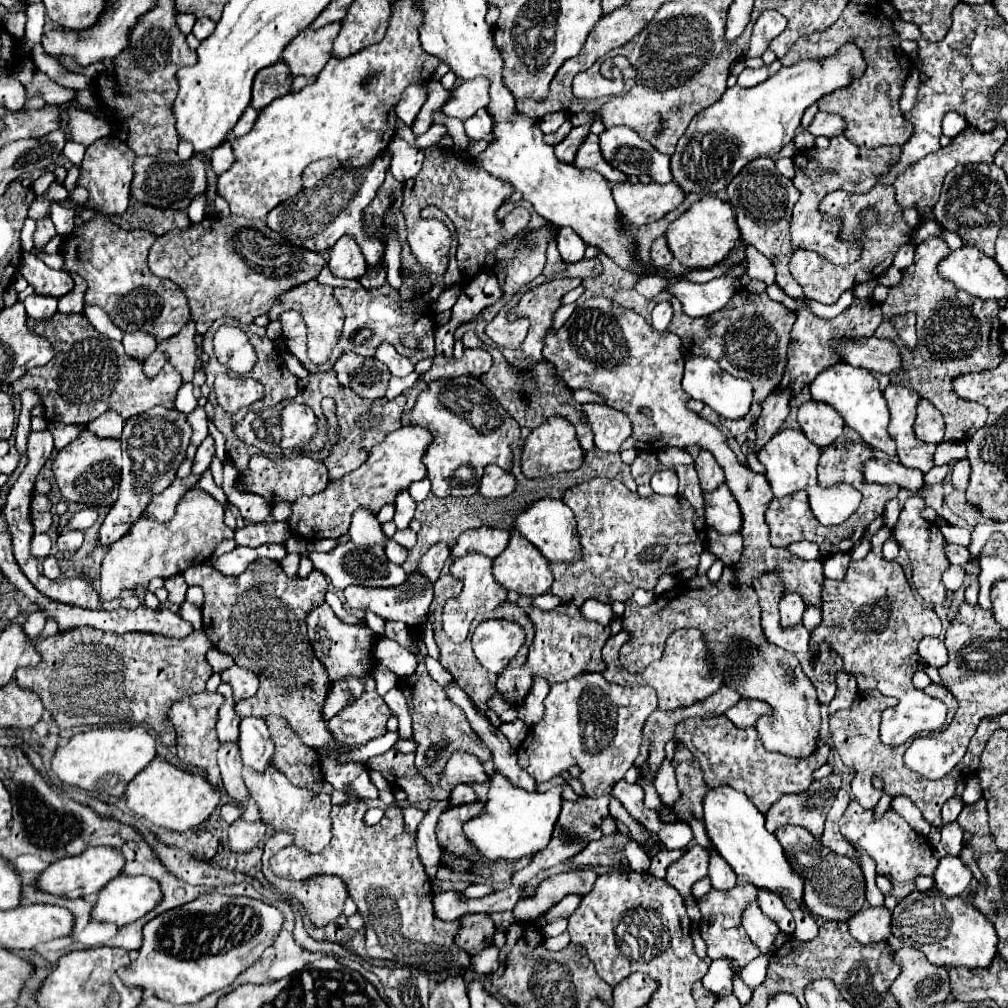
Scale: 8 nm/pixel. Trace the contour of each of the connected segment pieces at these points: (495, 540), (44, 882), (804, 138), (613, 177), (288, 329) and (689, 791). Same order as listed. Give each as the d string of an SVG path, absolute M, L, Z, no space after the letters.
M474 528L474 530L466 530L458 542L452 546L452 554L454 558L466 556L470 552L480 552L488 558L496 558L500 552L504 552L504 548L508 546L510 540L510 530L502 530L502 528Z
M94 846L90 850L84 850L78 856L66 856L54 864L50 864L38 878L38 886L40 890L54 894L54 896L66 896L66 898L84 898L90 894L98 894L98 890L102 890L102 886L106 886L106 882L114 880L116 876L120 876L122 868L124 868L124 858L118 850L110 848L110 846Z
M800 130L794 138L794 144L798 150L808 150L808 148L814 148L814 136L812 134L806 134L806 130Z
M590 134L586 138L586 142L580 146L574 166L578 168L588 168L588 170L596 170L600 172L604 178L608 178L610 184L618 184L618 182L628 182L628 176L622 174L620 170L614 170L614 166L610 166L604 158L602 158L602 150L598 146L598 136Z
M294 310L284 312L280 316L282 322L282 338L284 344L288 346L288 350L308 368L308 372L320 370L320 366L312 364L308 358L308 342L306 342L306 324L302 322L302 316Z
M678 746L678 756L688 756L688 762L684 762L684 760L678 760L678 758L674 758L676 762L678 762L678 772L676 772L676 778L678 778L678 790L680 790L680 800L678 802L674 802L672 806L666 806L666 804L662 804L660 806L660 810L658 810L658 818L662 820L662 822L688 822L692 816L694 818L698 818L698 820L702 820L702 796L706 796L706 784L704 784L704 780L702 780L702 768L698 766L698 760L690 754L690 750L686 748L686 746Z

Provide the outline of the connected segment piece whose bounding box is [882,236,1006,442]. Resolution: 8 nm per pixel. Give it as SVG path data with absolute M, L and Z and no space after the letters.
M928 236L924 242L920 242L916 248L914 264L908 270L902 270L902 280L890 288L888 298L882 302L882 310L890 310L886 314L886 318L890 318L890 314L894 314L896 310L914 310L918 316L918 350L906 350L904 346L900 348L902 368L892 372L890 380L898 382L902 386L914 388L920 396L924 396L928 402L932 402L944 414L944 420L946 420L946 438L944 440L960 442L984 426L984 422L988 418L988 410L982 404L968 402L968 400L954 396L954 392L950 390L952 378L956 378L960 374L968 374L972 370L992 370L1002 362L1006 352L1000 342L1002 324L998 320L998 310L1000 310L998 302L974 298L970 294L966 294L964 290L958 290L952 282L946 282L938 274L938 262L942 258L946 258L946 254L950 254L950 248L942 236Z

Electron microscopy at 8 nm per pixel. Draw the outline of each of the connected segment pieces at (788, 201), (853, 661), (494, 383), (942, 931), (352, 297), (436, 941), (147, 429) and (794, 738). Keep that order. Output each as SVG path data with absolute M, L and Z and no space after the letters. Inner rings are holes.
M758 158L750 162L726 188L728 200L732 208L736 208L736 220L742 232L742 240L752 244L758 252L770 258L776 266L776 284L794 300L806 300L802 294L800 284L790 274L790 258L796 252L794 244L790 242L790 216L792 208L798 200L798 190L794 188L792 180L786 176L778 176L776 168L770 158Z
M881 528L871 538L872 550L864 560L850 560L850 566L846 570L846 576L842 580L828 580L822 584L822 624L810 634L810 652L816 657L820 642L828 642L836 652L842 654L844 670L852 674L858 682L858 690L880 690L882 694L898 698L898 704L882 714L880 724L880 740L890 746L906 744L910 738L914 738L920 732L934 732L942 728L946 722L946 704L926 696L924 692L916 690L912 684L912 676L918 670L926 668L926 662L922 662L922 656L918 654L918 644L924 636L940 636L940 618L936 616L934 608L920 604L912 596L912 588L904 576L904 570L898 562L888 562L882 558L883 544L890 538L890 530Z
M472 330L462 336L462 342L466 348L484 348L492 354L494 364L486 374L482 374L482 384L486 388L490 388L490 392L498 398L498 402L504 406L504 410L510 414L510 418L514 418L520 424L520 428L526 426L532 430L532 428L538 428L548 416L564 416L576 426L576 434L578 434L582 450L596 448L594 432L588 424L581 405L574 400L572 390L558 378L558 374L554 374L554 368L550 366L550 362L542 360L542 362L538 362L538 366L530 366L530 370L526 370L526 374L518 374L518 370L510 370L510 364L506 362L506 358L502 356L502 352L496 346L484 344Z
M936 888L926 892L908 894L892 910L892 934L906 946L918 948L936 966L966 966L986 968L996 956L996 930L994 924L972 906L970 900L960 896L946 898Z
M384 284L376 290L350 290L350 288L334 288L334 296L340 304L340 308L344 310L346 314L346 322L344 322L344 330L328 358L326 364L334 364L338 360L338 356L346 350L346 348L352 348L356 354L360 356L366 356L366 358L372 358L376 354L376 348L382 344L382 342L388 342L396 348L398 354L410 358L412 362L420 362L424 358L434 358L434 330L436 330L436 320L430 312L430 308L422 310L420 314L416 312L416 300L402 300L398 290L394 290L392 286ZM408 332L414 332L418 338L420 338L420 344L422 348L418 350L408 350L400 344L400 336L408 334Z
M346 790L348 802L342 806L332 806L330 820L332 820L332 840L330 844L320 852L320 854L304 854L304 850L297 848L294 844L286 846L280 850L276 856L270 858L272 872L280 878L288 880L304 880L312 878L318 874L336 874L344 880L348 886L348 894L354 898L358 912L364 918L364 928L366 928L366 952L370 958L380 958L380 960L394 960L394 962L410 962L418 968L426 968L428 972L440 972L448 968L450 962L456 962L456 968L468 968L470 966L470 956L460 950L454 944L454 936L460 928L460 920L454 922L444 922L438 920L432 908L432 886L430 878L424 870L424 864L420 862L418 850L416 850L416 834L408 834L404 830L404 818L402 818L402 808L400 806L388 806L382 820L376 826L366 826L364 814L368 810L366 802Z
M164 406L150 408L138 414L138 418L126 420L124 432L120 436L122 458L124 458L122 474L120 474L120 496L100 528L102 546L110 546L118 538L124 538L130 532L134 520L138 520L146 512L150 498L154 494L160 494L174 482L176 470L186 458L190 436L192 436L192 428L186 422L186 416L178 410L168 410Z
M724 568L718 582L710 582L708 576L694 576L688 582L678 582L670 592L660 594L646 608L638 606L634 600L626 602L626 612L622 620L622 630L630 634L630 642L626 642L620 650L620 662L628 672L642 672L648 664L661 658L665 642L669 635L678 628L698 628L706 636L706 644L712 652L712 660L718 664L718 670L724 674L724 684L738 690L744 698L758 698L772 706L772 716L762 716L756 722L756 730L760 734L766 750L778 750L792 758L806 758L816 750L816 740L820 734L820 702L816 698L816 690L808 676L804 674L800 662L788 650L782 650L770 644L760 628L760 606L758 596L752 586L742 586L734 578L732 568Z

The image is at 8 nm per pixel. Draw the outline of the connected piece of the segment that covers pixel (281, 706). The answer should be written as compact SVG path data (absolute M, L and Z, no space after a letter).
M268 558L254 562L254 564L252 564L252 566L248 566L248 570L246 570L246 572L242 572L240 576L224 576L224 574L220 574L218 570L214 570L214 568L212 568L212 566L208 566L208 564L192 566L192 568L188 568L182 576L184 576L184 580L188 582L188 586L202 586L202 588L204 588L204 604L202 604L204 632L210 636L210 640L212 640L214 648L218 648L218 650L222 650L222 652L230 654L230 656L236 660L236 664L238 664L240 668L252 670L252 672L258 676L258 680L260 680L260 690L258 690L258 694L256 694L254 698L246 698L246 700L242 700L242 702L238 702L238 704L236 704L236 712L238 712L238 716L240 716L240 718L246 718L246 716L266 718L268 714L278 714L278 716L284 716L284 718L288 720L288 724L292 726L292 730L294 730L294 732L298 732L298 736L302 738L302 742L304 742L306 746L310 746L310 748L322 748L322 750L326 750L326 752L328 752L330 756L334 756L334 758L336 758L336 756L340 756L340 754L344 752L344 748L340 748L340 746L334 742L334 736L330 734L330 730L328 730L328 726L326 726L326 722L324 722L324 718L322 718L322 714L324 714L324 712L322 712L322 706L324 706L326 696L328 696L328 692L330 692L330 678L326 678L326 668L322 668L322 662L318 662L318 658L314 656L314 650L312 650L312 646L310 646L310 642L308 642L306 624L304 624L306 614L308 614L312 608L316 608L318 604L322 604L322 602L324 602L324 594L326 594L326 590L328 590L328 580L326 580L326 576L321 571L315 569L307 578L298 578L298 576L294 576L296 578L288 578L288 576L282 572L280 564L278 564L278 562L274 562L274 560L268 560Z

